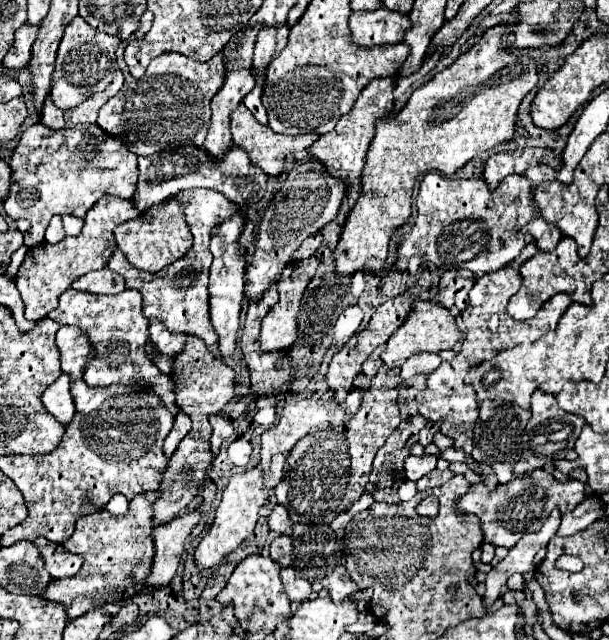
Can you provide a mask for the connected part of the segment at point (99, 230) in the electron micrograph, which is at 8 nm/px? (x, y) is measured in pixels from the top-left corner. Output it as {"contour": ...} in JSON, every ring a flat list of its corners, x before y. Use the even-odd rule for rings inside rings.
{"contour":[[117,196,101,198,101,202,95,202,93,208,85,216,85,224,81,234,67,236,57,244,37,244,27,250,25,260,17,272,17,290,25,304,25,318,27,320,43,320,51,310,57,308,59,296,65,292,65,288,71,286,73,280,85,276,87,272,93,272,97,268,105,268,107,260,111,258,115,246,113,230,125,220,137,218,141,212,137,206,133,206,131,200,123,200]]}

